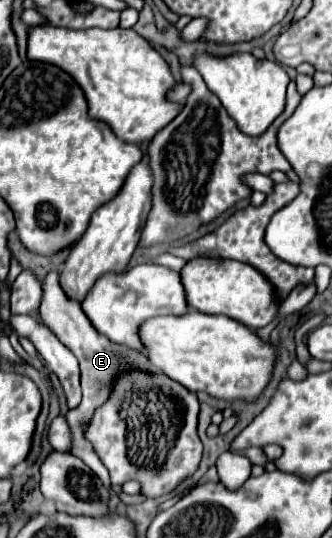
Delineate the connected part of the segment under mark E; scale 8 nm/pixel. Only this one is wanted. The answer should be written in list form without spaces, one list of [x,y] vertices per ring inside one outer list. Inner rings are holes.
[[[49,273],[47,279],[45,279],[45,285],[43,285],[43,299],[41,299],[41,307],[39,307],[39,313],[41,313],[41,321],[45,327],[49,327],[55,337],[79,359],[79,367],[81,367],[81,391],[83,391],[83,401],[77,409],[71,409],[65,419],[67,419],[67,425],[69,425],[69,431],[71,431],[71,453],[79,459],[83,459],[89,469],[93,469],[97,473],[97,477],[107,485],[107,489],[111,487],[109,483],[109,473],[105,469],[105,465],[101,463],[101,459],[95,455],[95,451],[89,451],[89,441],[83,439],[83,433],[85,433],[85,423],[91,421],[91,415],[107,403],[107,399],[111,397],[111,389],[113,389],[113,383],[115,379],[121,375],[121,373],[129,373],[129,371],[143,371],[143,373],[149,373],[149,375],[155,375],[155,367],[149,363],[147,357],[143,357],[137,349],[131,349],[127,345],[119,345],[119,343],[113,343],[109,341],[107,337],[103,337],[101,333],[95,331],[95,327],[91,325],[91,321],[87,319],[87,315],[83,313],[81,305],[77,301],[71,301],[65,291],[61,289],[59,285],[59,275],[57,273]]]

